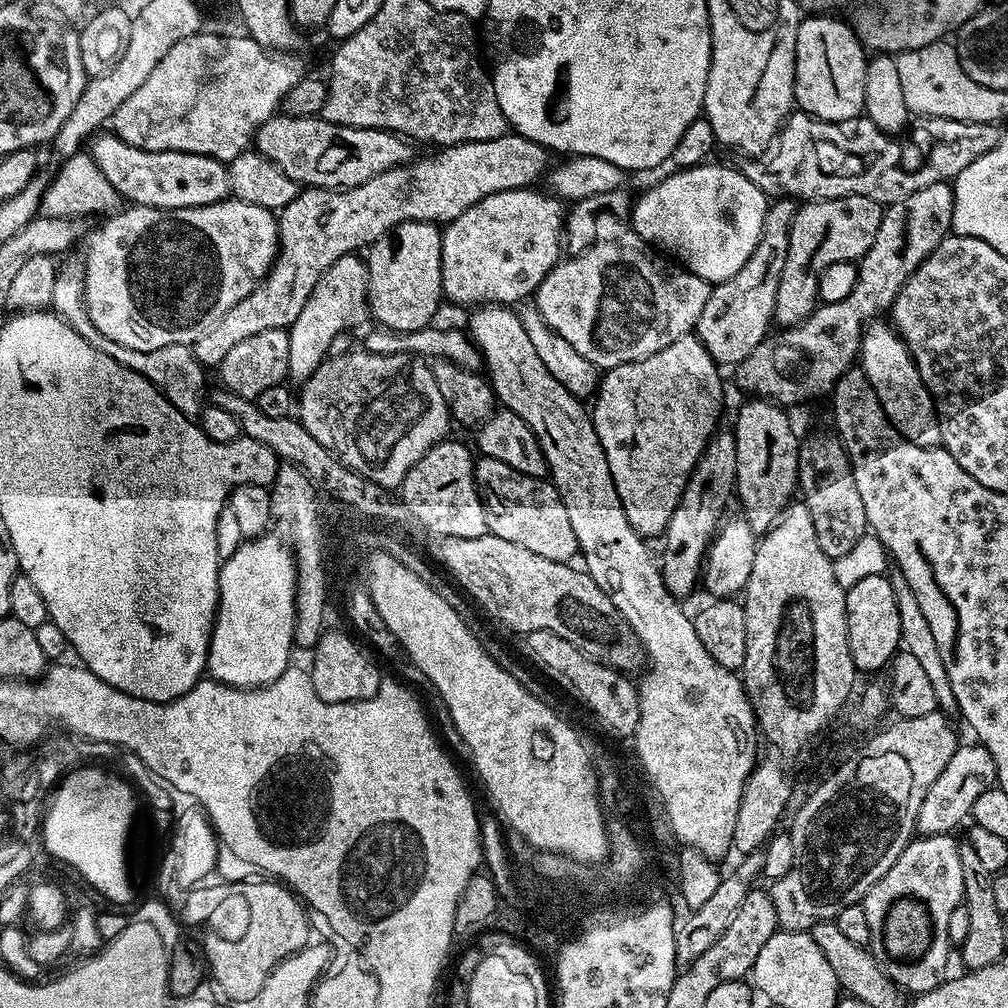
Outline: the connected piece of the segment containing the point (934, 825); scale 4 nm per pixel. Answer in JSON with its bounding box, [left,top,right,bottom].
[916,743,996,836]

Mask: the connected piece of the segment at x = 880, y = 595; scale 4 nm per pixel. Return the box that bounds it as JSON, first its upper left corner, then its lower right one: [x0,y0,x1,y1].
[844,575,901,673]

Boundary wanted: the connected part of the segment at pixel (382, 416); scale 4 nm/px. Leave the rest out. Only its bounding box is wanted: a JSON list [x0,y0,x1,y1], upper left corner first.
[298,350,450,490]

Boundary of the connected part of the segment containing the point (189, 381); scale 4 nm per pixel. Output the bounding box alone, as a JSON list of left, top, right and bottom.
[50,275,206,418]

